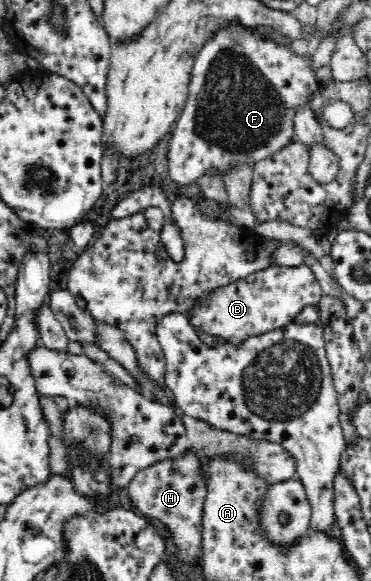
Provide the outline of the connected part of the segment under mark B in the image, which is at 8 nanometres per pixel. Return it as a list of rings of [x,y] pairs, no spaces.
[[[275,264],[251,274],[250,277],[215,290],[209,302],[206,303],[208,305],[198,307],[189,321],[195,328],[221,334],[227,340],[238,343],[248,334],[261,334],[263,331],[291,323],[292,318],[303,306],[318,305],[323,295],[321,284],[309,265],[281,266]]]

